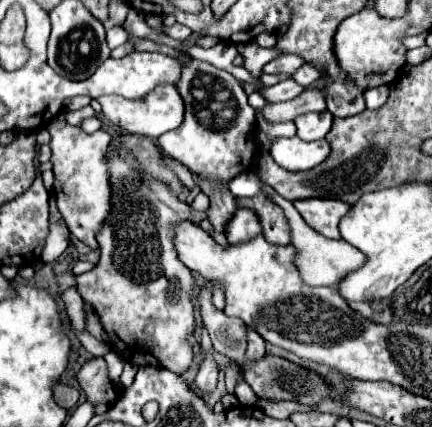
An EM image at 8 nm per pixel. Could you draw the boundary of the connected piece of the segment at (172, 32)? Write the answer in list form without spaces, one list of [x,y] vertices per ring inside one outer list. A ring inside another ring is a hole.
[[[178,22],[172,24],[172,26],[164,26],[162,30],[164,30],[164,34],[168,34],[170,38],[176,38],[176,40],[188,40],[192,36],[192,30],[182,26],[182,24],[178,24]]]

